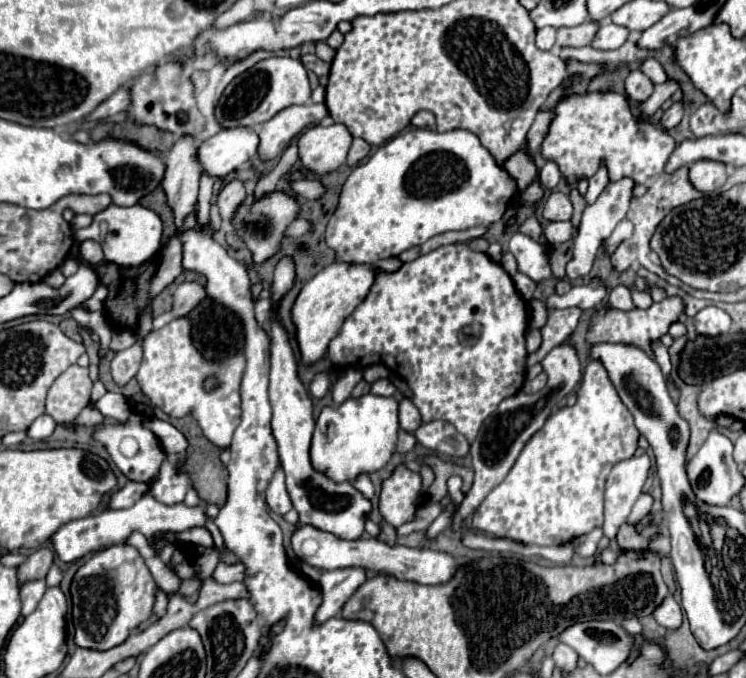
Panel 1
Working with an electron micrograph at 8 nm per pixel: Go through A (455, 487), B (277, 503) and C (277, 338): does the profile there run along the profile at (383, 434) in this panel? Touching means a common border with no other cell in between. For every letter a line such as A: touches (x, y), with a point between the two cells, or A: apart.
A: apart
B: apart
C: touches (315, 467)

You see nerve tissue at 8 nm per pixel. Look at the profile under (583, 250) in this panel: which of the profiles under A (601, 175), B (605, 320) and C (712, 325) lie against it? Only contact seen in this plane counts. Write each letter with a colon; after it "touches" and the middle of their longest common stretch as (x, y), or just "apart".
A: touches (599, 194)
B: apart
C: apart

